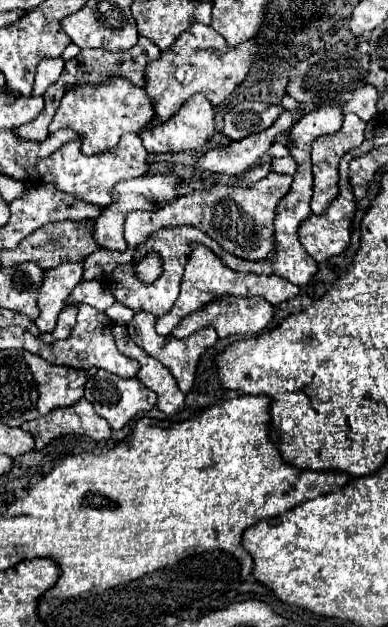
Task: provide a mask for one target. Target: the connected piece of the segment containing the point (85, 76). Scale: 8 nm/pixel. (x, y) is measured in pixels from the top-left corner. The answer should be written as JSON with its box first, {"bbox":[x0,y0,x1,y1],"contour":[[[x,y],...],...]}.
{"bbox":[17,36,161,140],"contour":[[[139,36],[139,42],[129,52],[105,52],[101,48],[97,48],[97,50],[95,48],[81,50],[75,58],[71,58],[71,60],[65,62],[65,68],[63,68],[59,80],[55,84],[51,84],[49,90],[43,94],[43,98],[47,100],[43,112],[33,122],[17,128],[17,134],[19,136],[25,136],[27,140],[45,140],[49,136],[49,130],[47,128],[49,128],[49,124],[51,124],[51,120],[55,116],[55,110],[59,108],[59,102],[61,102],[67,86],[71,90],[75,86],[97,86],[97,84],[105,84],[109,80],[109,76],[111,78],[113,76],[121,76],[121,78],[129,80],[131,84],[135,84],[139,88],[145,88],[145,68],[147,68],[147,64],[151,60],[157,60],[159,54],[161,54],[161,50],[149,38],[145,38],[145,36]]]}

